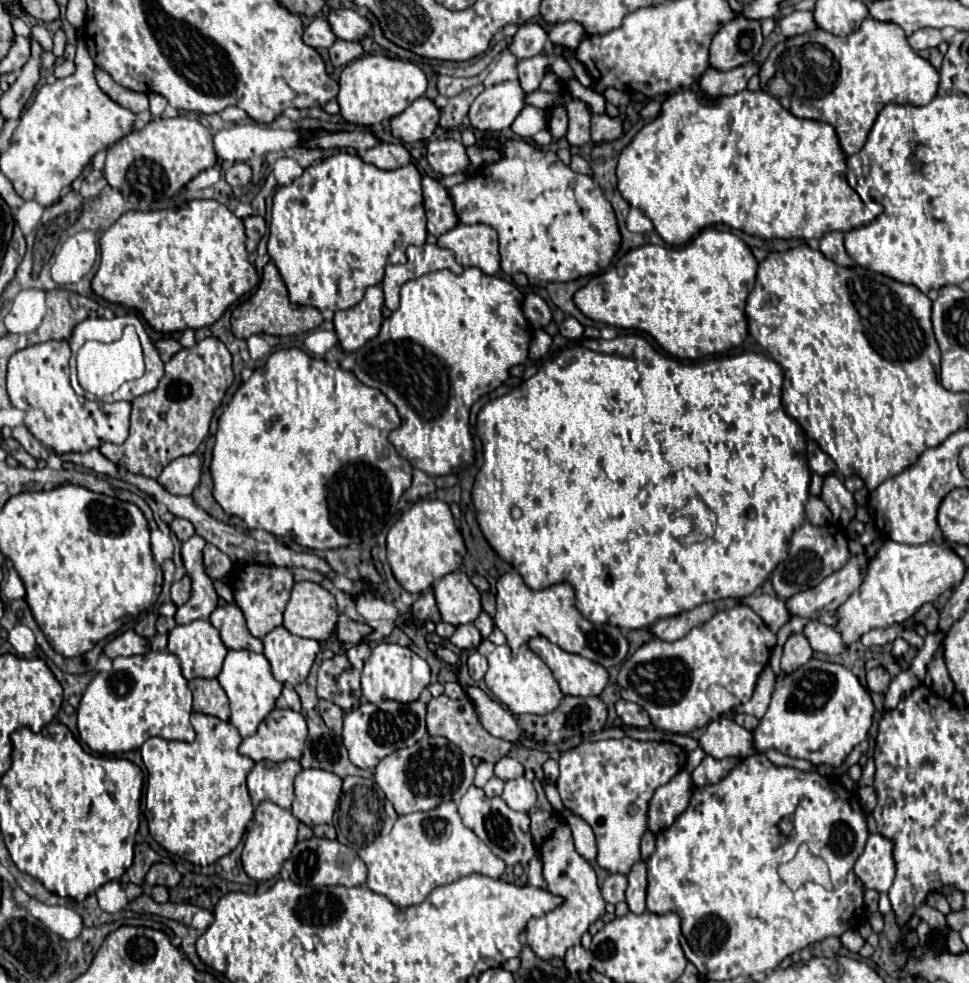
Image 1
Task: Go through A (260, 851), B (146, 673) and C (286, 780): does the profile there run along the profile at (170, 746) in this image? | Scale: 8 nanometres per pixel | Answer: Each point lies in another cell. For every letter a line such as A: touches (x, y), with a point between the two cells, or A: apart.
A: touches (252, 818)
B: touches (174, 739)
C: touches (247, 786)

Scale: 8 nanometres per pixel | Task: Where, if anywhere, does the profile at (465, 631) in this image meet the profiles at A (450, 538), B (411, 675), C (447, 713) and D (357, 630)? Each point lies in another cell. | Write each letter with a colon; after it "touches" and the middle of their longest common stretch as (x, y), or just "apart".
A: apart
B: apart
C: apart
D: apart

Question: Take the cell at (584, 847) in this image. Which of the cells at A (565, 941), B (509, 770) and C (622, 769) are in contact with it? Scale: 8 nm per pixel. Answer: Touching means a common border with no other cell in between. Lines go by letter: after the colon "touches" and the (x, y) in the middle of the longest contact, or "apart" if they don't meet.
A: touches (574, 845)
B: apart
C: touches (593, 833)

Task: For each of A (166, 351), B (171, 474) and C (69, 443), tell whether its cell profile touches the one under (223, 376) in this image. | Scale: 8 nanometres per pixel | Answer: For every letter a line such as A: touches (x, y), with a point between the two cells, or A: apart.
A: touches (173, 355)
B: touches (174, 459)
C: touches (127, 434)

